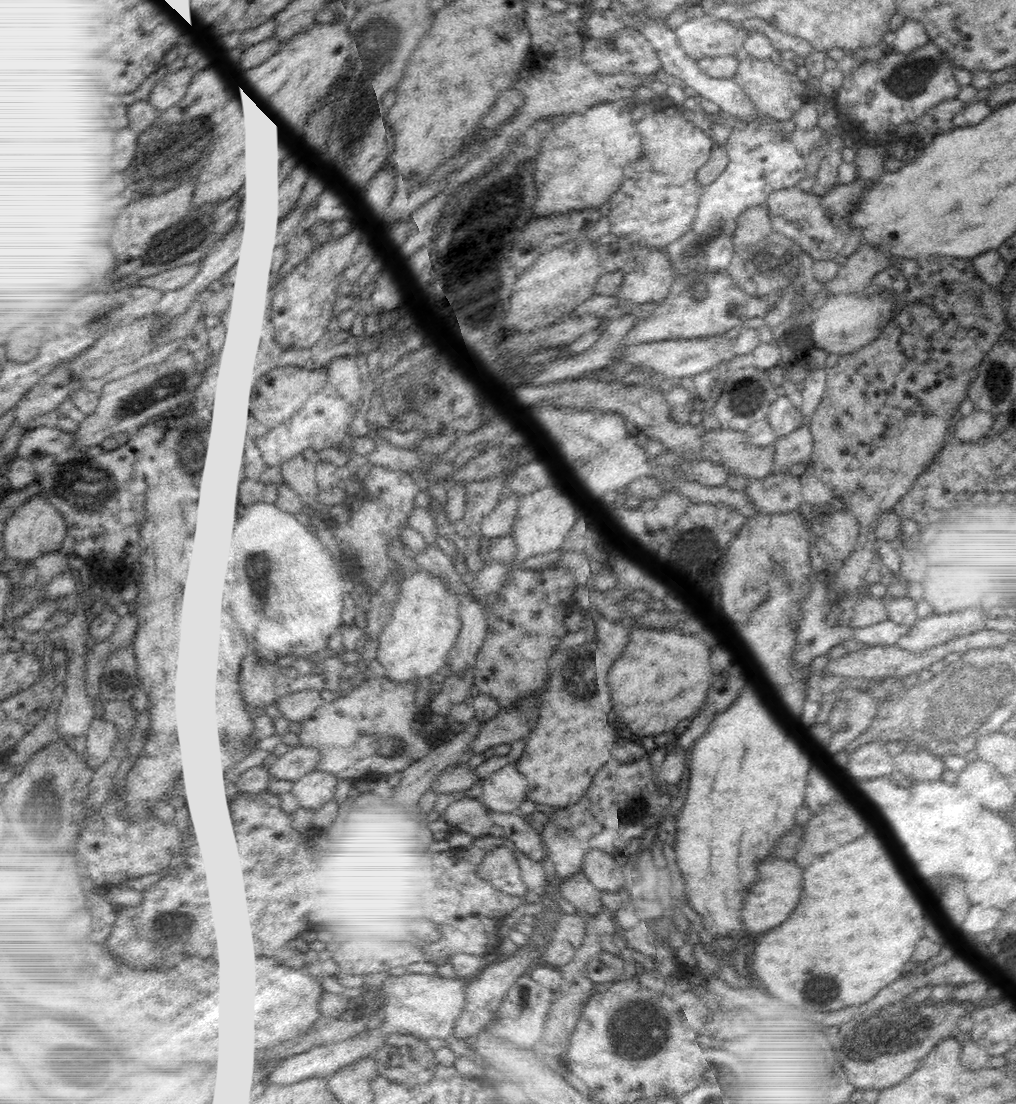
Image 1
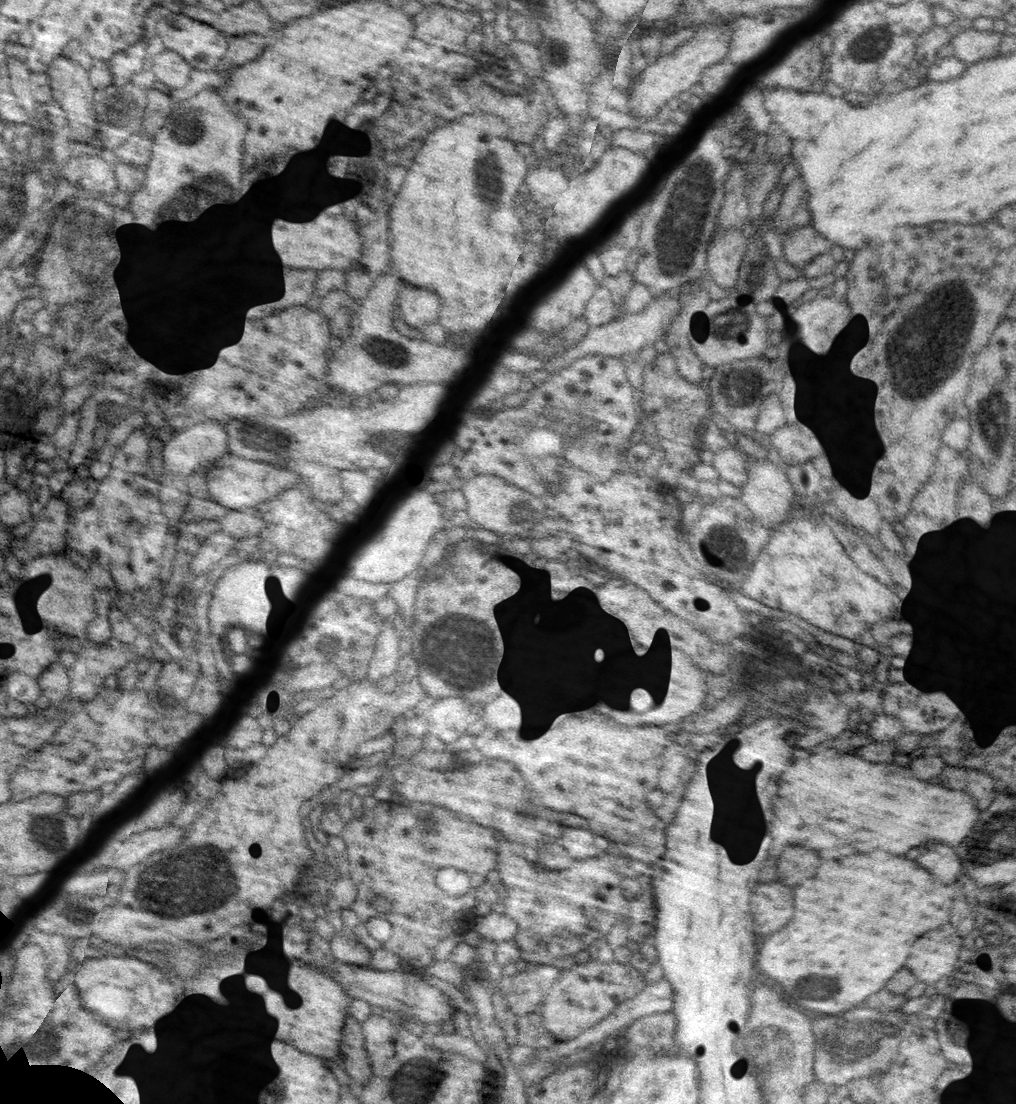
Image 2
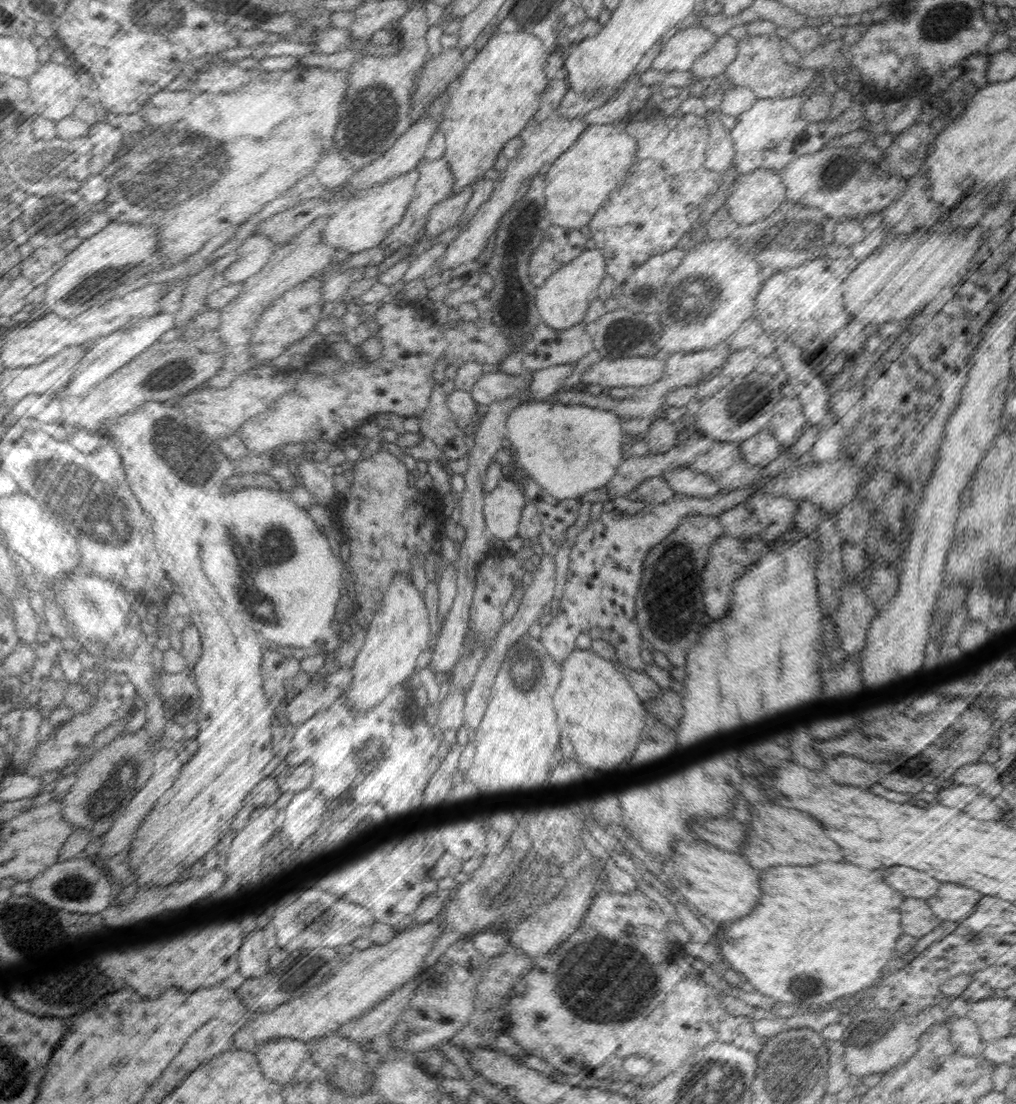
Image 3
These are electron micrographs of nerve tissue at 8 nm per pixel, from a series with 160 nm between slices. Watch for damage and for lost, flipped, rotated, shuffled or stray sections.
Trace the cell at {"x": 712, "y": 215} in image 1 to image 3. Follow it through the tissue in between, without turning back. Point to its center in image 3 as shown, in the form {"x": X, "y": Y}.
{"x": 768, "y": 135}

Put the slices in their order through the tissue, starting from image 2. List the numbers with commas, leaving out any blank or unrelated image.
2, 1, 3

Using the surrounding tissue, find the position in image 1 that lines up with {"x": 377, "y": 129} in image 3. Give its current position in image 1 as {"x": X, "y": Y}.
{"x": 327, "y": 122}

